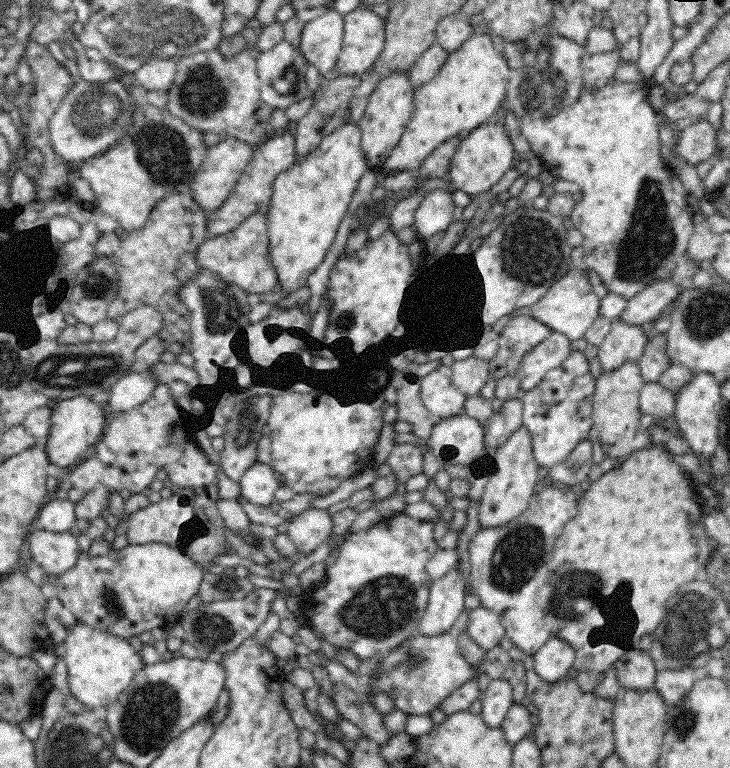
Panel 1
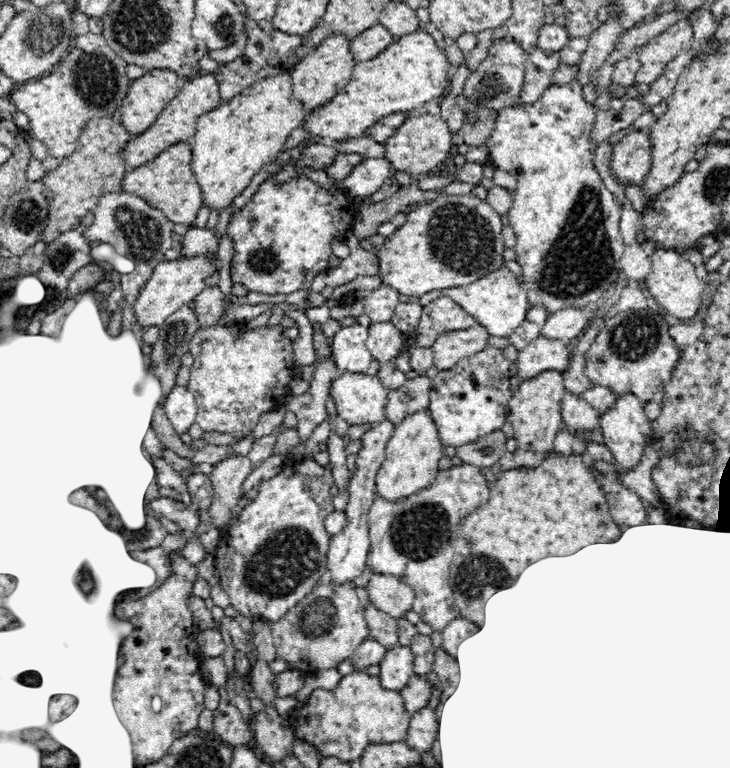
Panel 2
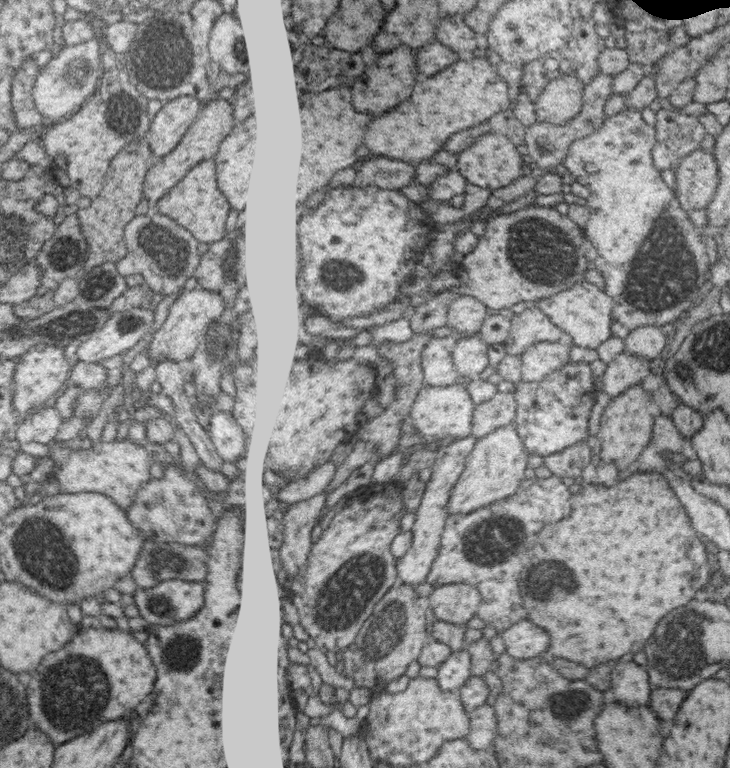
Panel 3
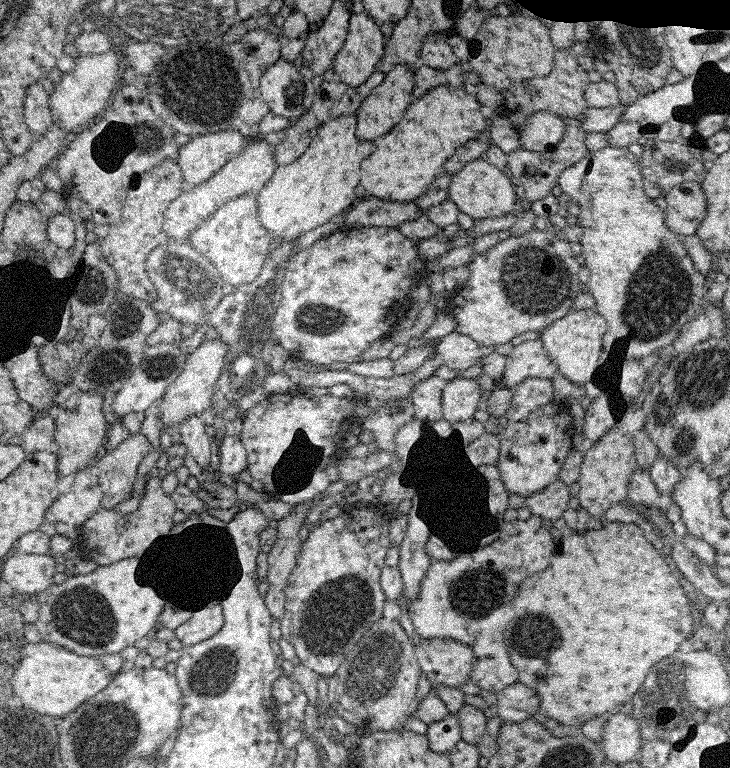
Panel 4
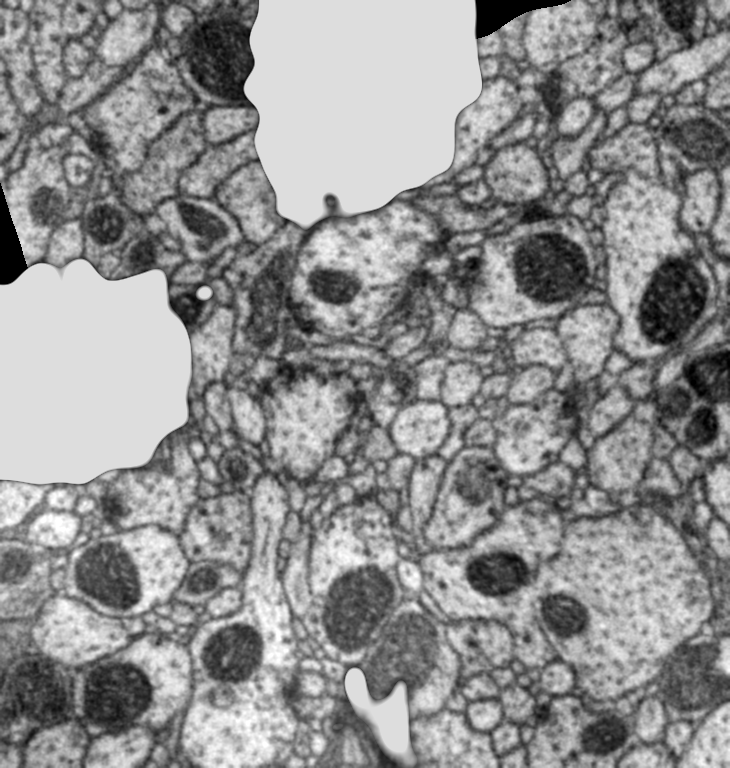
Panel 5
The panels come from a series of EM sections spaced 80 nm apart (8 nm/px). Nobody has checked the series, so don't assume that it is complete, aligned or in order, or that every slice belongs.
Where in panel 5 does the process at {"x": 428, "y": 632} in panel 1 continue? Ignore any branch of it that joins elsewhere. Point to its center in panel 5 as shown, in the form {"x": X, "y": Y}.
{"x": 428, "y": 474}

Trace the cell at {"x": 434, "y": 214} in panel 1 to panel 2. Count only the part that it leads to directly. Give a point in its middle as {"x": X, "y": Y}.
{"x": 370, "y": 176}

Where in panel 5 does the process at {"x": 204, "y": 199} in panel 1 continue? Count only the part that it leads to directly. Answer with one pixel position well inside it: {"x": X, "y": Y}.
{"x": 223, "y": 124}

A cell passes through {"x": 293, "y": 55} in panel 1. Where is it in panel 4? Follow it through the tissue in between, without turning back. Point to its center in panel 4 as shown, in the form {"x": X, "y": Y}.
{"x": 286, "y": 92}

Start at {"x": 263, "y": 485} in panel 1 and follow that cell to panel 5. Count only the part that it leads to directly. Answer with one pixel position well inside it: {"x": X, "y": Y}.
{"x": 249, "y": 417}

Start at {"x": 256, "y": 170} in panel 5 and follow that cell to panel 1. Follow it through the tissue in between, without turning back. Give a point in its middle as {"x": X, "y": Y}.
{"x": 240, "y": 258}

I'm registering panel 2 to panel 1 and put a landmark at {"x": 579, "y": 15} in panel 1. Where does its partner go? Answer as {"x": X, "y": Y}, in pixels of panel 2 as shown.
{"x": 528, "y": 9}

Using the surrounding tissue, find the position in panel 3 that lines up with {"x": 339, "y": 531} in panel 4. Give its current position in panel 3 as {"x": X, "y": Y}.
{"x": 349, "y": 518}

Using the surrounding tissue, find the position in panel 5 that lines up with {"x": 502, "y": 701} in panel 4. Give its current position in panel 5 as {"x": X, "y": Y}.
{"x": 544, "y": 674}

